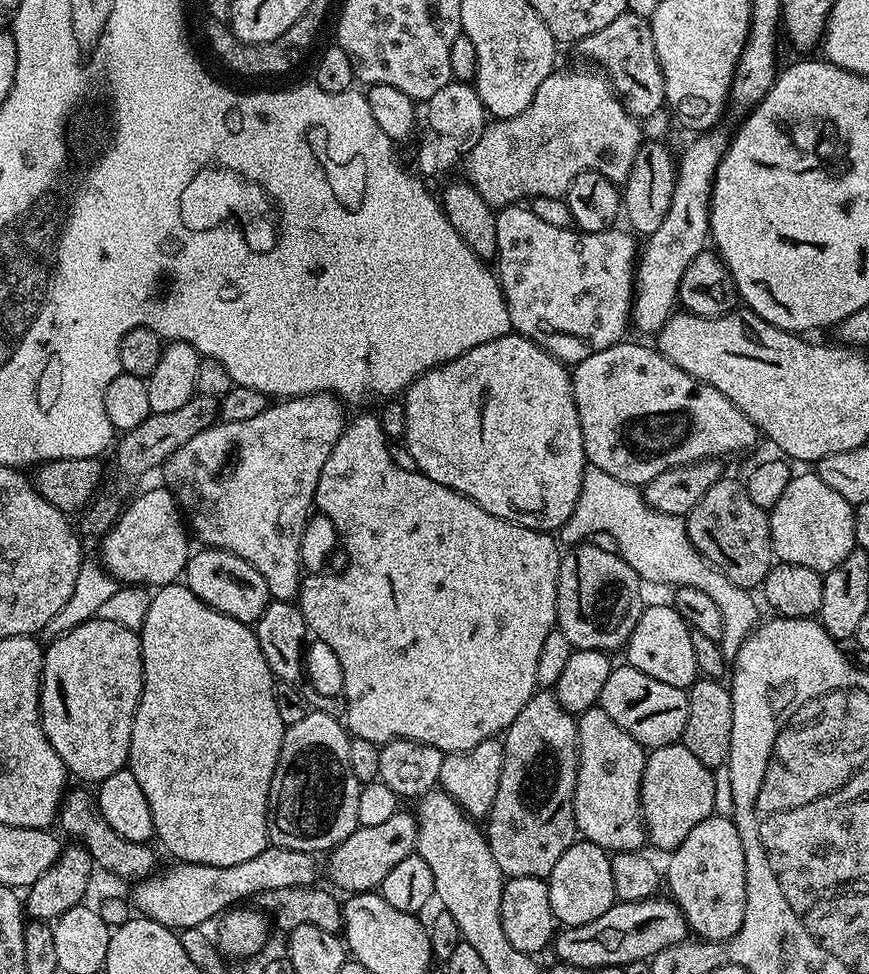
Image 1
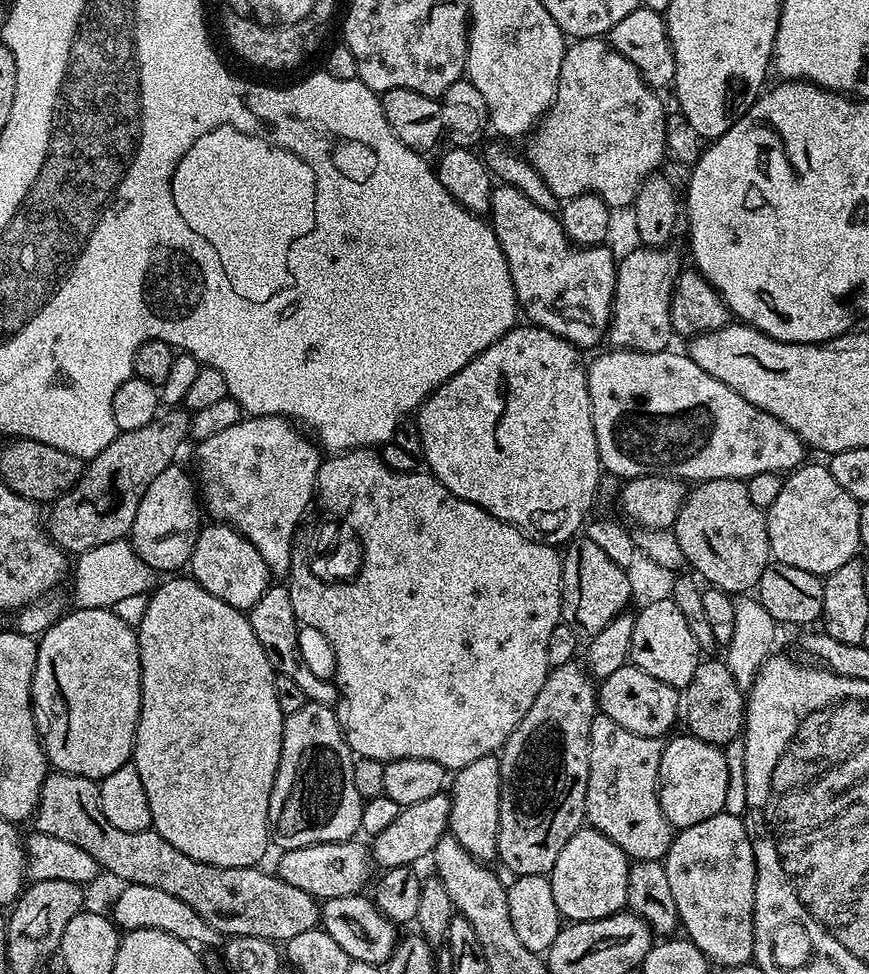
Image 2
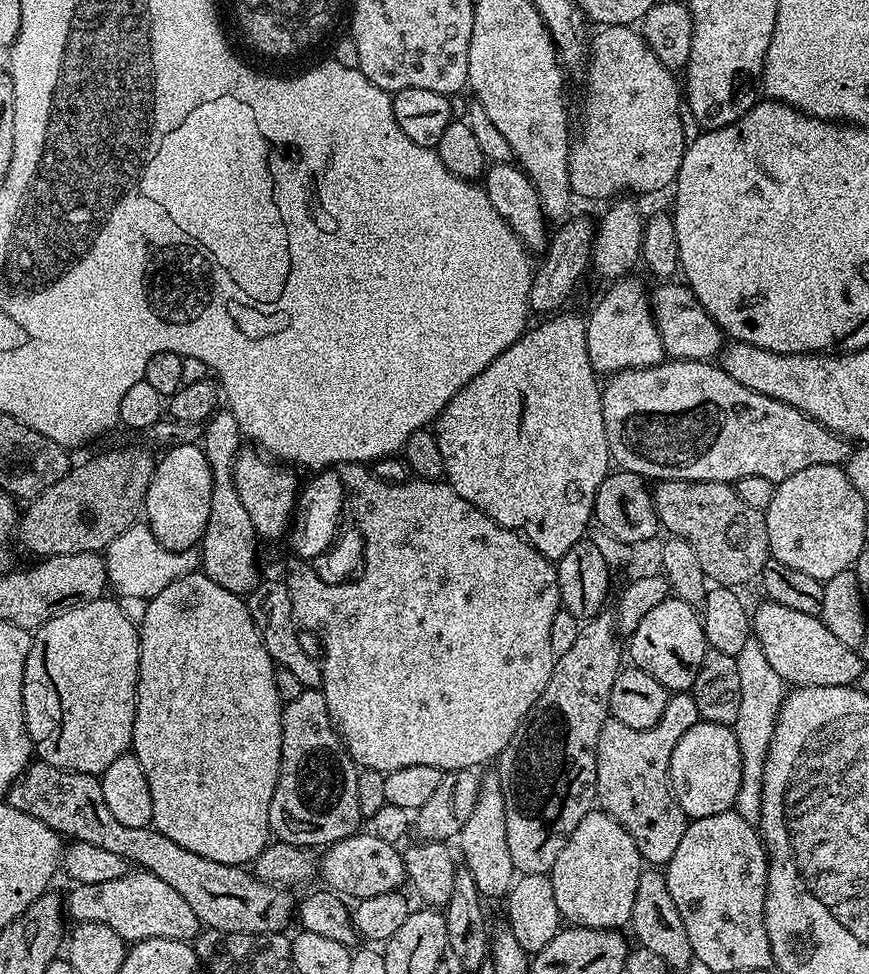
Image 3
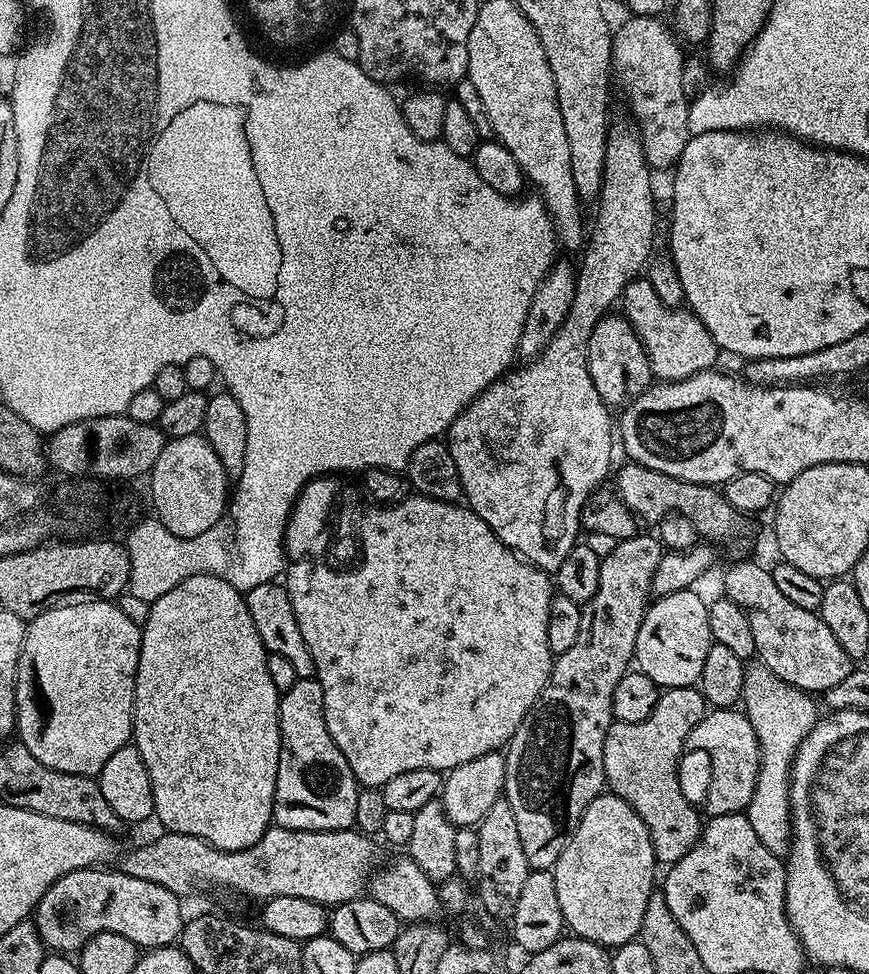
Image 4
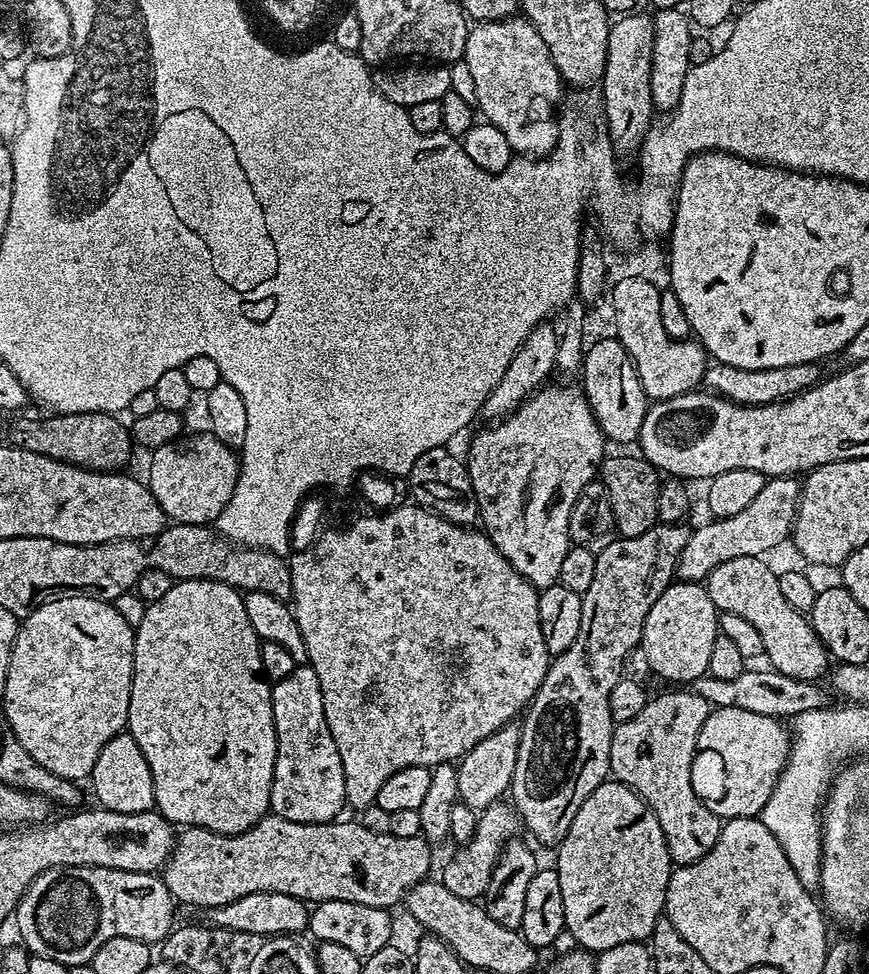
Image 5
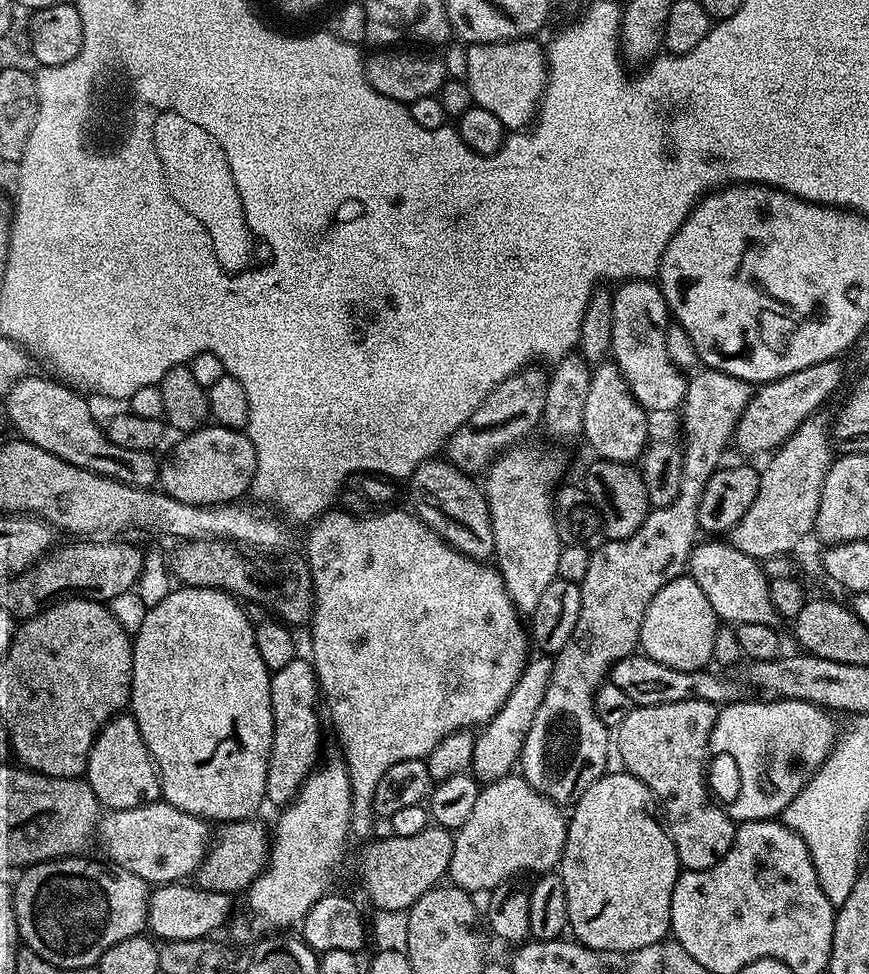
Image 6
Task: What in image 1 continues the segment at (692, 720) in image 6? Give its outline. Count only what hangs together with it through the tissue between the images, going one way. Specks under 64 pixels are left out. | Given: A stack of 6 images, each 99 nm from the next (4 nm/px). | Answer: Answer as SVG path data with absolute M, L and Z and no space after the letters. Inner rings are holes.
M594 707L579 713L578 782L574 790L574 818L577 833L605 852L639 852L646 844L644 813L640 811L640 787L646 749L606 710Z

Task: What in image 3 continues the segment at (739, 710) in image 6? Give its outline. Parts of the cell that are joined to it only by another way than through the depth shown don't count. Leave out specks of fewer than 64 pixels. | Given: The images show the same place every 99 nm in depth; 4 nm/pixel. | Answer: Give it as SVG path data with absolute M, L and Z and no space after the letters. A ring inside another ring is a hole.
M701 720L690 726L674 754L670 754L670 782L678 806L692 820L710 818L710 814L733 811L738 798L738 786L742 786L742 754L738 750L738 738L727 724L715 724Z

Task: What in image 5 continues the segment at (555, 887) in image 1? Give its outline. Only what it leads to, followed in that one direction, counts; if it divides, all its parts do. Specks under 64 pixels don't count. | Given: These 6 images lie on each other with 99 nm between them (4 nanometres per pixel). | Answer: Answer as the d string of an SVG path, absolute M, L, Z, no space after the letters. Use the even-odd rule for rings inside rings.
M605 780L582 802L555 852L554 867L562 885L564 927L567 935L580 943L577 945L581 949L597 954L624 942L644 942L651 937L654 926L665 915L666 890L674 865L662 826L658 826L658 818L654 818L638 793L617 780Z

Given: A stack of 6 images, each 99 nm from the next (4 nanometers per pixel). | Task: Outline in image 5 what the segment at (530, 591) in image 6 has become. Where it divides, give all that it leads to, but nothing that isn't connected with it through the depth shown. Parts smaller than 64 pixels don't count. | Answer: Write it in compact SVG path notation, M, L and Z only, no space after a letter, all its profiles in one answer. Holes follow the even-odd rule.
M549 382L543 388L533 392L528 399L516 407L515 412L511 412L509 416L505 416L495 422L489 423L489 428L484 428L472 440L472 445L468 448L468 456L466 455L466 465L468 468L470 482L473 483L473 492L476 495L477 506L479 508L479 519L483 522L482 531L484 535L489 536L494 542L494 546L503 554L510 562L510 566L514 566L514 570L518 570L518 574L522 574L522 578L530 581L538 590L541 588L549 588L551 584L559 581L562 574L562 562L566 559L569 547L572 544L572 531L570 530L570 514L574 510L574 502L578 502L578 498L589 487L591 480L597 479L600 466L604 462L606 455L606 437L604 432L598 426L598 422L594 418L594 414L590 410L590 402L584 396L583 387L572 384L556 384L557 382Z

